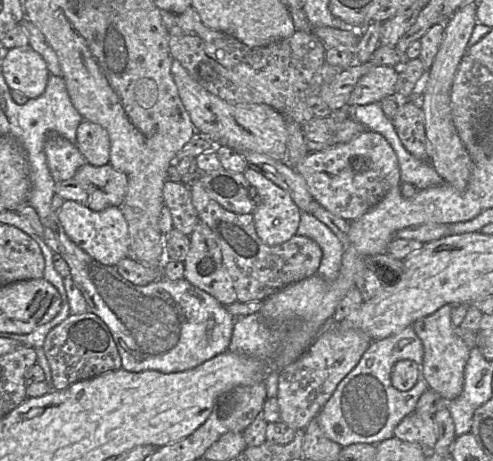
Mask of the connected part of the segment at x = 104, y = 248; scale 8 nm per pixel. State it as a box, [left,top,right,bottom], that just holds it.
[58,200,129,266]

